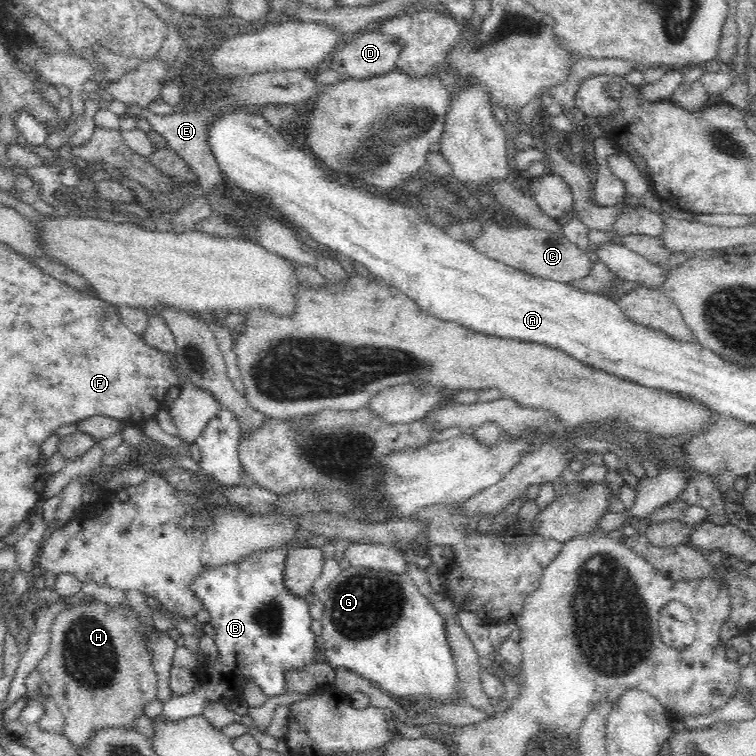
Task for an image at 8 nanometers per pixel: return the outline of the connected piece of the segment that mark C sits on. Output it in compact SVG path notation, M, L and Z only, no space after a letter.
M489 219L485 220L482 226L482 234L476 240L468 240L468 243L491 259L534 276L561 283L586 278L595 261L591 252L583 251L579 246L570 242L564 234L554 234L531 226L516 225L516 223L496 223Z

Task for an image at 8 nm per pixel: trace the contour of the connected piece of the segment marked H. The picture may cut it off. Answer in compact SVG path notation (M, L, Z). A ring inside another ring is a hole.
M91 599L92 603L82 603L81 605L78 601L72 602L67 609L60 611L56 615L49 632L51 638L49 649L37 666L41 673L42 680L46 681L51 688L51 696L54 702L59 706L61 713L64 715L63 730L61 733L67 739L70 739L70 742L79 749L86 747L86 744L88 744L92 736L94 736L94 732L98 732L98 730L102 730L102 728L136 728L134 720L136 720L138 716L144 715L144 706L157 698L159 689L158 675L153 667L151 652L148 648L149 640L147 640L147 634L150 631L156 631L156 629L154 630L151 627L142 625L137 615L130 610L126 601L124 604L120 604L118 608L112 608L109 604L104 604L100 600Z

